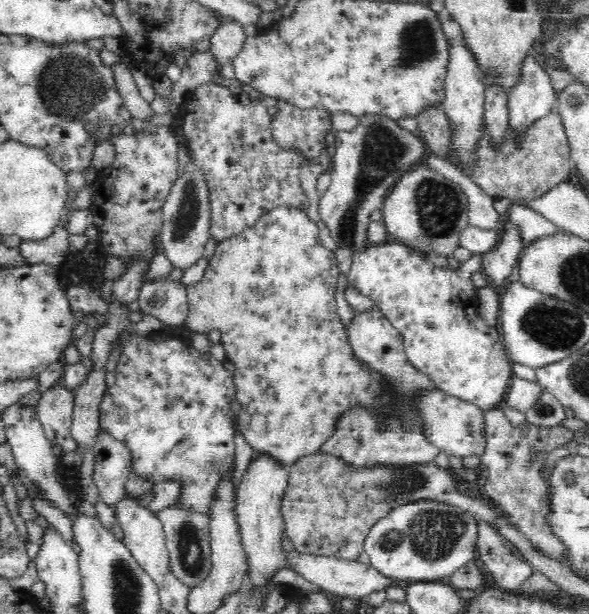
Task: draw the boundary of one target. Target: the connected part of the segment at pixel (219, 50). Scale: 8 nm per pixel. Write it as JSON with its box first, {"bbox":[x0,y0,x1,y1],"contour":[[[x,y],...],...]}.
{"bbox":[209,20,245,67],"contour":[[[230,20],[217,29],[209,39],[209,55],[217,61],[217,67],[229,63],[239,53],[245,39],[245,30],[240,22]]]}

